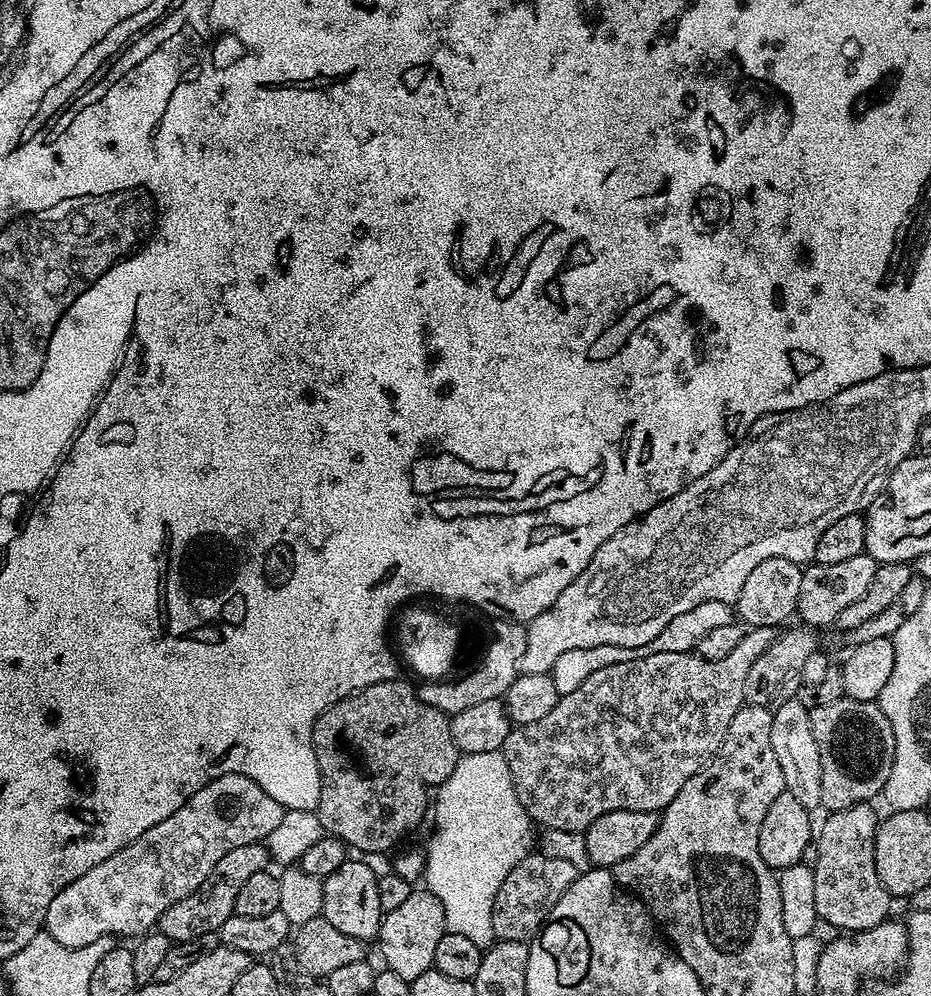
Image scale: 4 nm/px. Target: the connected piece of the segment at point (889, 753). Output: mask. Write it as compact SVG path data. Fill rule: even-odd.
M845 698L838 702L830 702L830 706L818 706L811 709L811 713L810 726L814 730L814 742L818 742L818 754L822 758L822 794L820 795L820 803L823 811L825 813L837 812L838 810L846 810L855 804L875 801L875 796L879 797L884 791L884 784L890 778L890 770L894 762L894 730L890 730L890 722L882 714L879 703L870 700L850 700Z

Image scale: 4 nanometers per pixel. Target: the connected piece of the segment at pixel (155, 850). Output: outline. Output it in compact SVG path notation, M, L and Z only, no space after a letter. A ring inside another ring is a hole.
M226 774L211 780L170 818L63 888L50 902L46 931L62 946L81 948L103 936L136 938L155 929L167 908L198 890L230 850L264 842L285 811L250 778Z

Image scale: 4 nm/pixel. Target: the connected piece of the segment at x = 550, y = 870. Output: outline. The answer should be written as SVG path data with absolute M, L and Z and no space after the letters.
M530 854L526 858L522 858L522 862L518 862L518 866L514 866L514 870L510 870L510 874L506 874L506 882L502 882L502 886L498 886L498 894L494 898L496 940L522 942L523 944L535 940L540 934L540 929L548 920L548 915L554 910L554 906L558 906L558 898L562 898L562 894L566 894L566 890L570 890L577 875L576 867L571 862L559 858L546 858L539 854Z

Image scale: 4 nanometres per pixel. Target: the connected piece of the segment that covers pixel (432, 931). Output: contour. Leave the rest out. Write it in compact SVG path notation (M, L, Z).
M413 890L406 902L400 903L395 910L386 912L380 921L378 945L380 944L380 952L384 955L383 967L398 974L398 978L403 980L416 980L433 967L435 950L445 931L442 902L438 902L432 892Z

